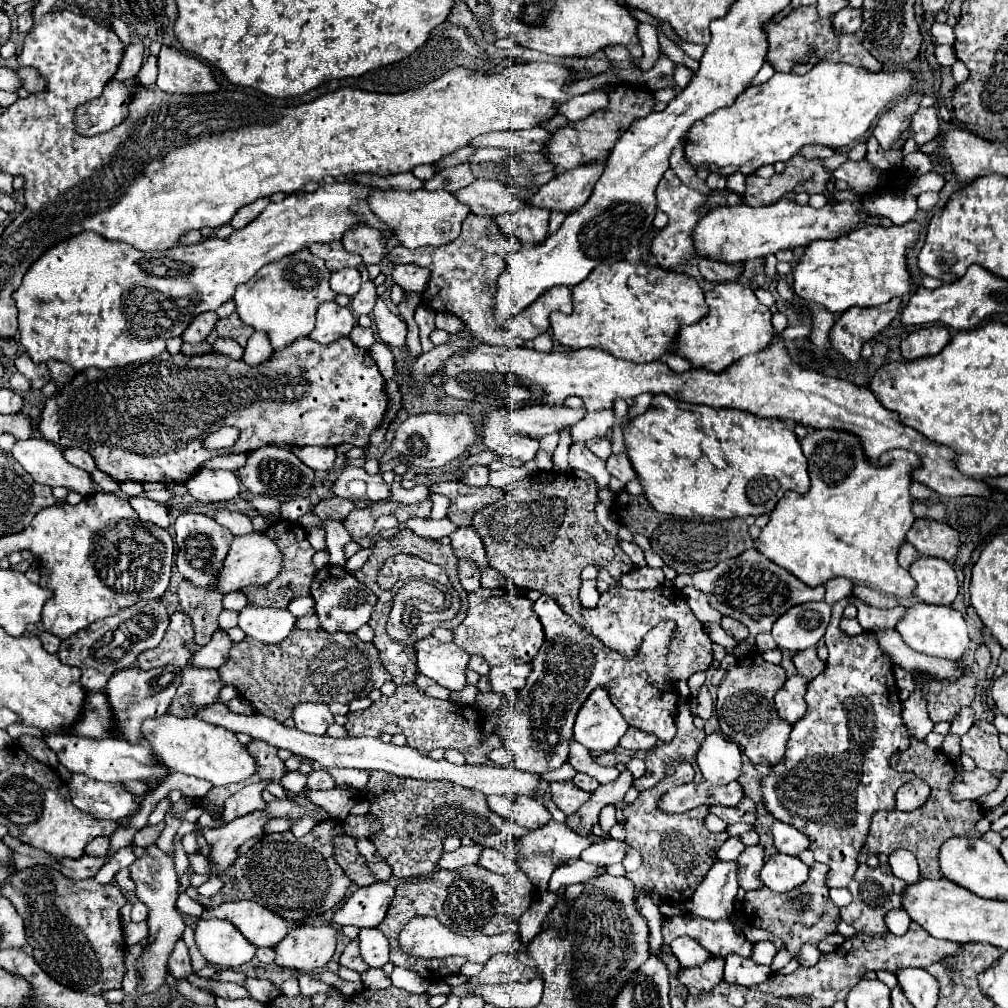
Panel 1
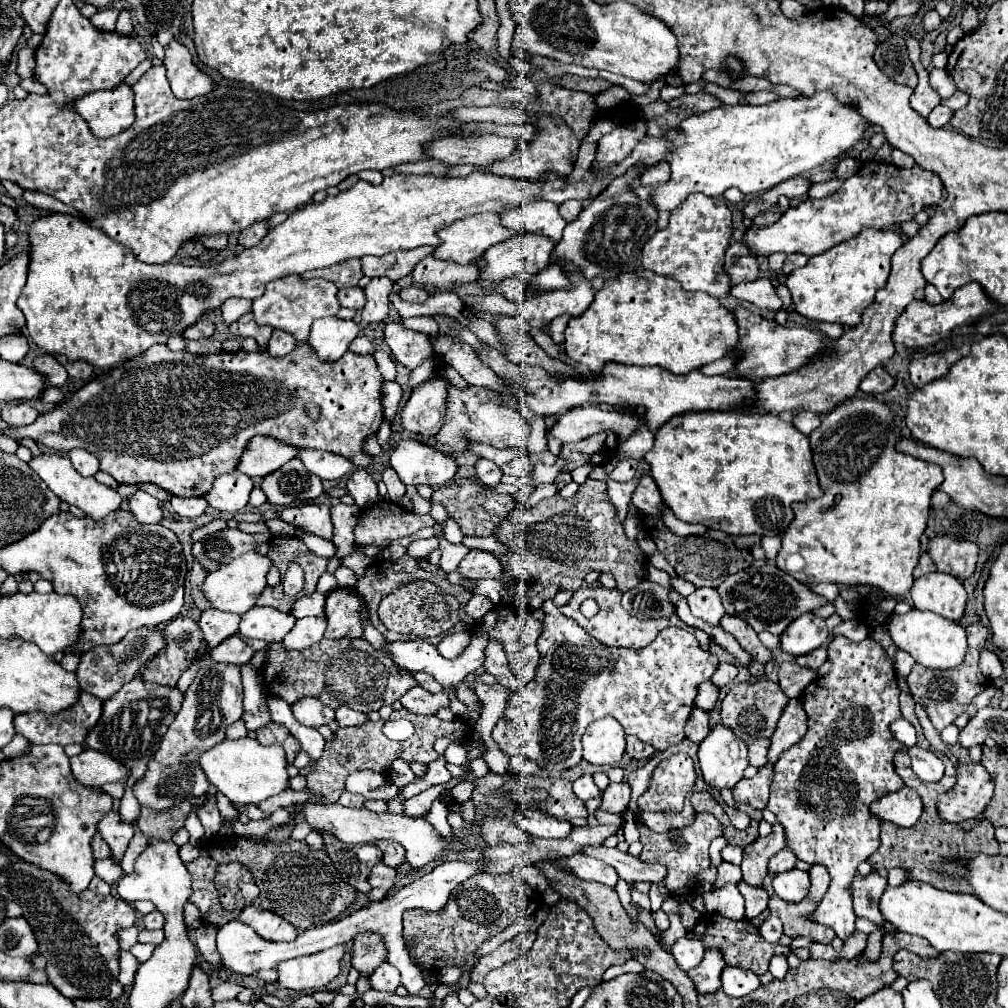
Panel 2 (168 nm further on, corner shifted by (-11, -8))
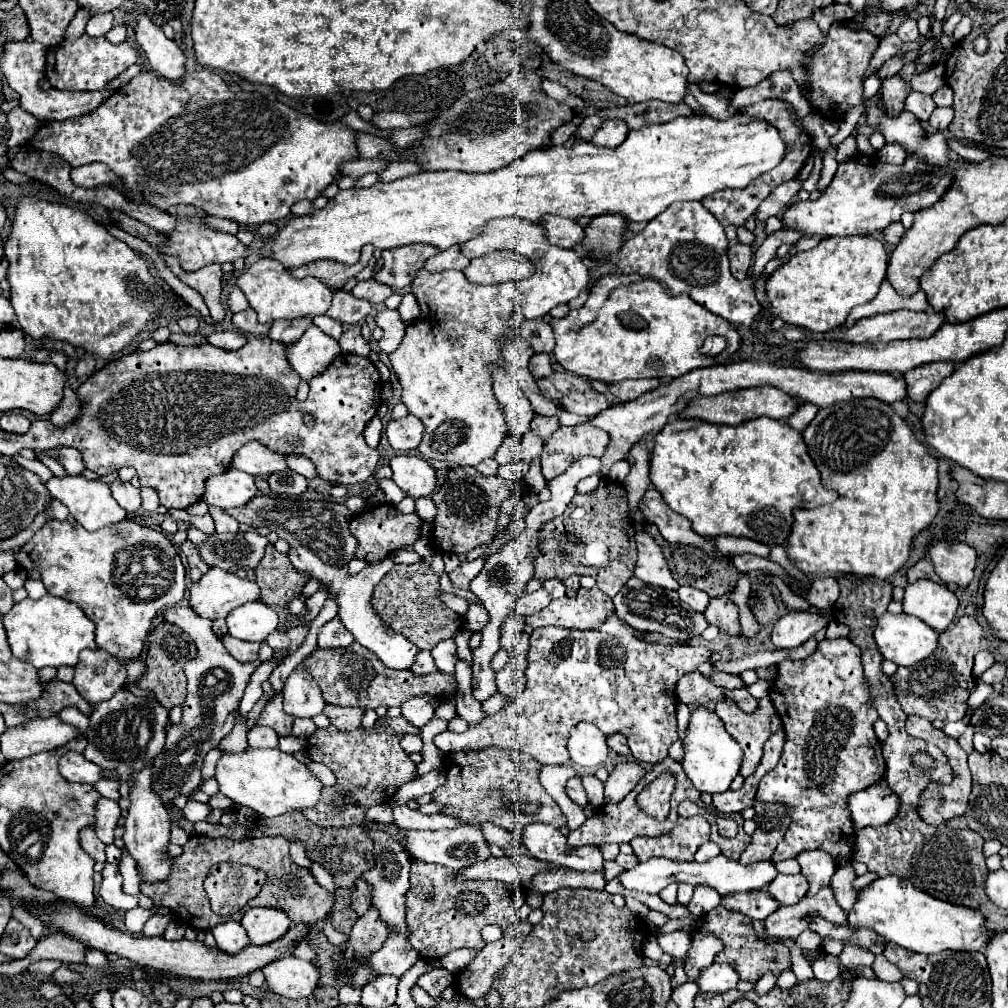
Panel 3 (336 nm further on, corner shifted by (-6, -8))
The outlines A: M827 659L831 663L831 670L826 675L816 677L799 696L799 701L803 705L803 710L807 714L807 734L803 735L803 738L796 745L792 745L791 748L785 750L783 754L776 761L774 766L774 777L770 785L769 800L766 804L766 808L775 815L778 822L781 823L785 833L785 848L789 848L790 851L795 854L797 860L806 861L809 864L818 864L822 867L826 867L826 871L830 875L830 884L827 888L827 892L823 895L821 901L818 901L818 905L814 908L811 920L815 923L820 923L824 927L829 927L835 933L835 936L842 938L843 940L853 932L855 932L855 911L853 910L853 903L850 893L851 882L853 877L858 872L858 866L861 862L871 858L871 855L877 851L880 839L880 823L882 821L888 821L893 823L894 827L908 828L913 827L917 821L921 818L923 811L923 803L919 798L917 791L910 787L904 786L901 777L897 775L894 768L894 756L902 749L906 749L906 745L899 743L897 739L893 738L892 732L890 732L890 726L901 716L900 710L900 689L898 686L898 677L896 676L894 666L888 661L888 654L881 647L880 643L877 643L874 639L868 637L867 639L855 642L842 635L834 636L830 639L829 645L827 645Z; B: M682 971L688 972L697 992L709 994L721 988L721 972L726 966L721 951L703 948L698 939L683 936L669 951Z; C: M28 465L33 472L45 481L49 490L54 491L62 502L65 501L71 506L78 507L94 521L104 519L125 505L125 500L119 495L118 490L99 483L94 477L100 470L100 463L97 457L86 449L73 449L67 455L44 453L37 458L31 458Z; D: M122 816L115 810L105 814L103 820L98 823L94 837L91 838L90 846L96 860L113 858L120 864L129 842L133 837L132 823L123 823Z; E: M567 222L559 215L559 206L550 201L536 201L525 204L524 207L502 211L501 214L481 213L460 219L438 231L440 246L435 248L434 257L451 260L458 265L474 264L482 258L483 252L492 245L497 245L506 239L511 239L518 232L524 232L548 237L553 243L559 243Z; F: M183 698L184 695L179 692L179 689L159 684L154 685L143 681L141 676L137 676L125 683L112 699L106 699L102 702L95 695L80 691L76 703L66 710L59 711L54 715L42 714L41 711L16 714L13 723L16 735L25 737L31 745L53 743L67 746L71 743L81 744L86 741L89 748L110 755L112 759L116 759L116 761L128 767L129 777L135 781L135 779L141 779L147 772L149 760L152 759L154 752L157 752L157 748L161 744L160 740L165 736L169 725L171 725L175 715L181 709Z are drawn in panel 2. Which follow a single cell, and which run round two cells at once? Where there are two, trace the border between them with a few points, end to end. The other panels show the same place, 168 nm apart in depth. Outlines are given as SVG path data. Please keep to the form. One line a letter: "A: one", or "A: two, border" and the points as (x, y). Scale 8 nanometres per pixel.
A: two, border (904, 786), (883, 794), (869, 805), (870, 812), (881, 821)
B: two, border (706, 949), (702, 959), (687, 971)
C: two, border (67, 455), (72, 466), (82, 476), (93, 477)
D: two, border (98, 832), (108, 845), (111, 857)
E: two, border (500, 214), (500, 221), (505, 226), (518, 231)
F: two, border (103, 702), (100, 717), (86, 732), (85, 740)

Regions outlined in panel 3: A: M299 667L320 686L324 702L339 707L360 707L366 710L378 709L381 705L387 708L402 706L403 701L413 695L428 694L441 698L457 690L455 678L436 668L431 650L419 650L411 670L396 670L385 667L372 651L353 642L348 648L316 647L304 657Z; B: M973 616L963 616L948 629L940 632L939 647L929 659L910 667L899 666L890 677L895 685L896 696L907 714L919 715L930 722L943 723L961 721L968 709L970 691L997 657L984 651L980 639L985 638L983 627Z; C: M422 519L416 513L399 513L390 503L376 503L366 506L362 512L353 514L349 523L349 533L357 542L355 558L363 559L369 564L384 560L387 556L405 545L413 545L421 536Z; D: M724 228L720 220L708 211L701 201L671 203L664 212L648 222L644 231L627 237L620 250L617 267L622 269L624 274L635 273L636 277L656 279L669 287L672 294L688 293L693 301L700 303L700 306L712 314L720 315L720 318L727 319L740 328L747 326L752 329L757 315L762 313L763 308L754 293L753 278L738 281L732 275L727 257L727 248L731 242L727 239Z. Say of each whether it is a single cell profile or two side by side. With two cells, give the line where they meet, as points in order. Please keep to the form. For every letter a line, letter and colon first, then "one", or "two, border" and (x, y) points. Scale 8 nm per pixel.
A: two, border (411, 669), (418, 674), (438, 671)
B: two, border (982, 648), (975, 653), (972, 660), (972, 674), (976, 680)
C: one
D: one

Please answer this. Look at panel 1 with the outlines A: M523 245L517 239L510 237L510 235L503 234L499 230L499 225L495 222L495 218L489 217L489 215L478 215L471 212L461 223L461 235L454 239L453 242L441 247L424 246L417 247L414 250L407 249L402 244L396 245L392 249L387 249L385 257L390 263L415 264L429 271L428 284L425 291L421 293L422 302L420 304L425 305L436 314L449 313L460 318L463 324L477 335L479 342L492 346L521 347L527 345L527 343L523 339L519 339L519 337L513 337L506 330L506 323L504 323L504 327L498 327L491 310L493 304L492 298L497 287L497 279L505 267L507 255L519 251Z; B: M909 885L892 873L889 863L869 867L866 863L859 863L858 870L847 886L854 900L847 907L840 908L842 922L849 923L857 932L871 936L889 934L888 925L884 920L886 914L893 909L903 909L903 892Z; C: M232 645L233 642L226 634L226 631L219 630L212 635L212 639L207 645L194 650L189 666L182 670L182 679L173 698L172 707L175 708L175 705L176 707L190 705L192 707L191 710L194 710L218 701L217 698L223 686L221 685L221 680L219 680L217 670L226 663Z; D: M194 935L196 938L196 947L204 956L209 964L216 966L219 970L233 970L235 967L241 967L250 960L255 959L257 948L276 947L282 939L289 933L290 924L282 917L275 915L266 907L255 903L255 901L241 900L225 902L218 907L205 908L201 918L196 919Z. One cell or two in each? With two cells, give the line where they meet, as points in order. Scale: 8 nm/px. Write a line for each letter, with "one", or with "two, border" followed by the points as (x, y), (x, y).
A: one
B: one
C: two, border (189, 666), (214, 668), (216, 670)
D: two, border (201, 918), (216, 917), (228, 920), (256, 948)

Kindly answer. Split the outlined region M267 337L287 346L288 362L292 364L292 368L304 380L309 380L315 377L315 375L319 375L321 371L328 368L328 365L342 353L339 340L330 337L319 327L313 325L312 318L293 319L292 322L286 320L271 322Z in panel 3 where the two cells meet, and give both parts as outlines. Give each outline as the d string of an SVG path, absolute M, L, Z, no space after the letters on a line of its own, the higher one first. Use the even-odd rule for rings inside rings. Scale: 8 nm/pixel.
M312 318L293 319L292 322L286 320L271 322L267 337L277 343L282 343L282 345L292 346L293 343L300 340L311 324Z
M313 324L308 326L300 340L287 346L288 362L304 380L319 375L341 353L339 340Z

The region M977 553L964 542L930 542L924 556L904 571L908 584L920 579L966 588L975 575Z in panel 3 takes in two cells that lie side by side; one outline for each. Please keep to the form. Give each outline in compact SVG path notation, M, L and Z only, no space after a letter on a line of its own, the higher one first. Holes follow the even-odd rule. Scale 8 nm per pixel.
M930 542L926 553L939 580L949 587L966 588L975 575L977 553L964 542Z
M924 555L911 564L911 567L907 571L904 571L906 577L908 578L908 584L913 583L913 581L919 581L920 579L929 579L929 581L939 582L938 574L934 570L934 565L930 561L927 555Z

